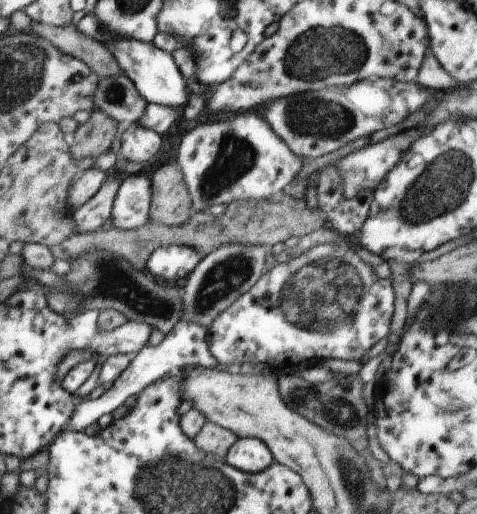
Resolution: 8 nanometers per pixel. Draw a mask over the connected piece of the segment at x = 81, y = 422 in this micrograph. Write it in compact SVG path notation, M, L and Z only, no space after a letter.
M180 320L171 332L165 334L160 344L157 344L157 346L145 345L136 353L129 363L129 366L114 380L111 386L108 386L108 389L103 395L95 400L85 398L85 400L74 409L65 431L84 431L87 426L98 422L101 416L110 414L121 405L130 404L151 382L155 382L155 380L167 374L177 373L181 368L185 368L189 365L229 371L227 366L221 366L221 362L217 362L217 358L211 354L211 350L209 350L206 341L205 326L201 326L199 322Z

